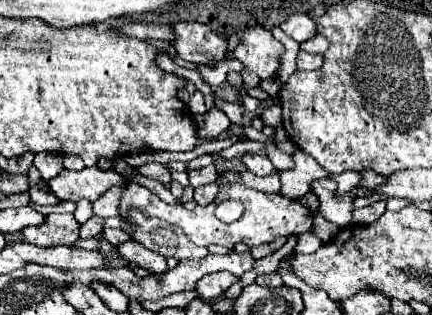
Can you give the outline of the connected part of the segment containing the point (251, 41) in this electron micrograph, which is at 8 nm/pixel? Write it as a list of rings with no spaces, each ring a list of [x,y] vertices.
[[[265,28],[243,30],[241,42],[233,50],[233,56],[245,64],[247,70],[259,74],[259,78],[273,78],[279,68],[283,46]]]

